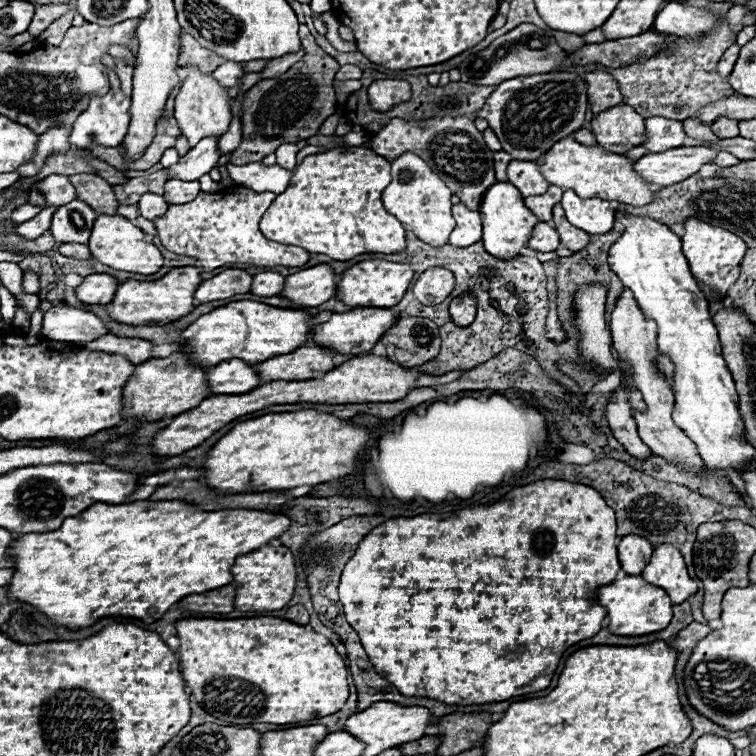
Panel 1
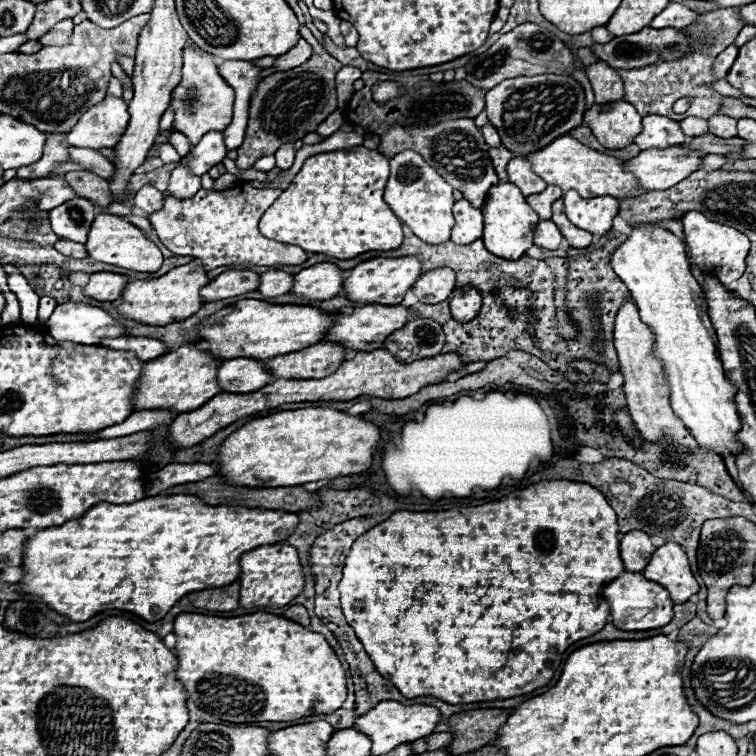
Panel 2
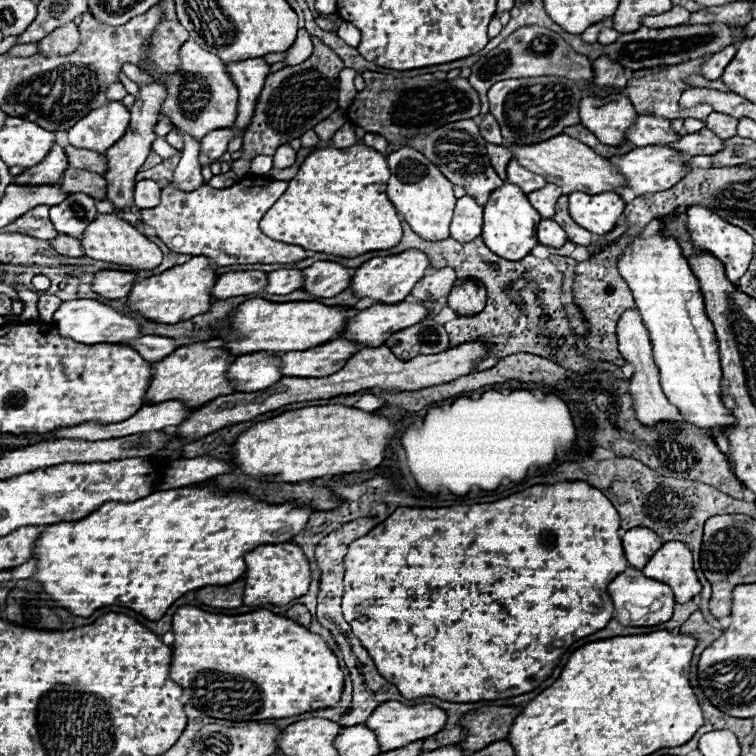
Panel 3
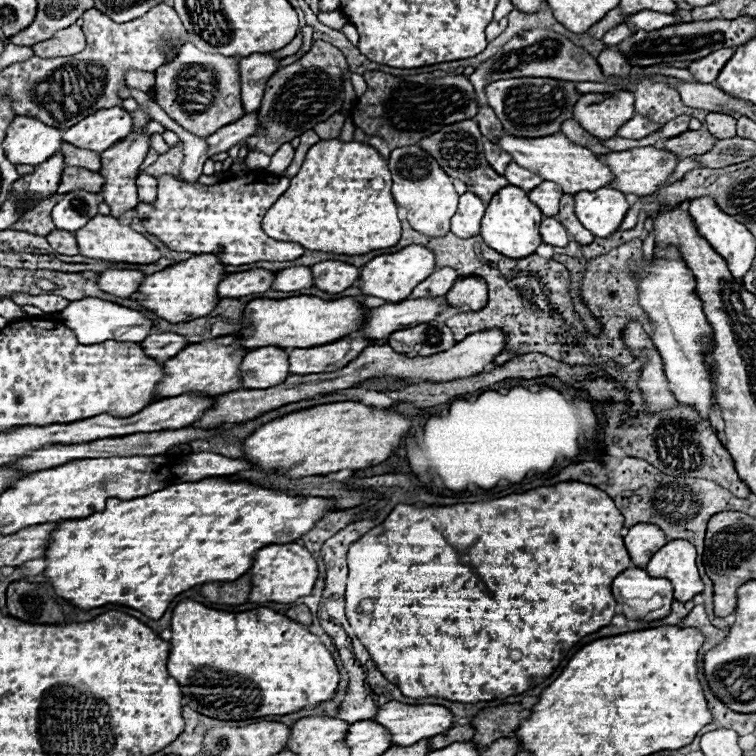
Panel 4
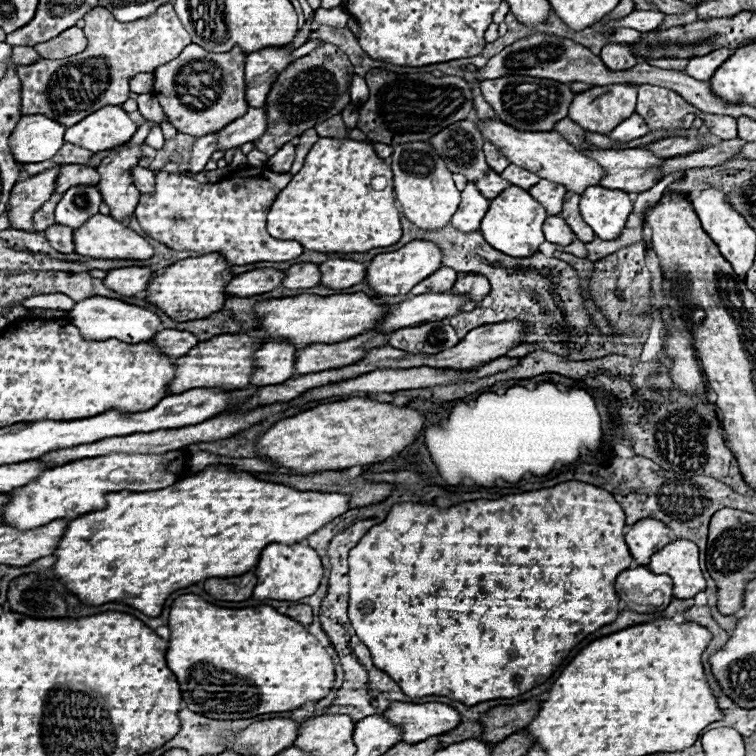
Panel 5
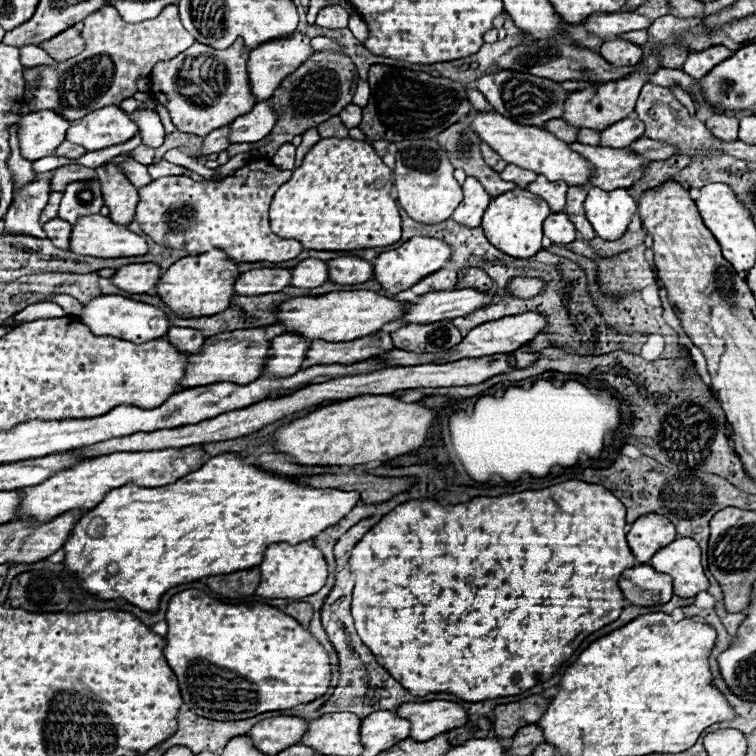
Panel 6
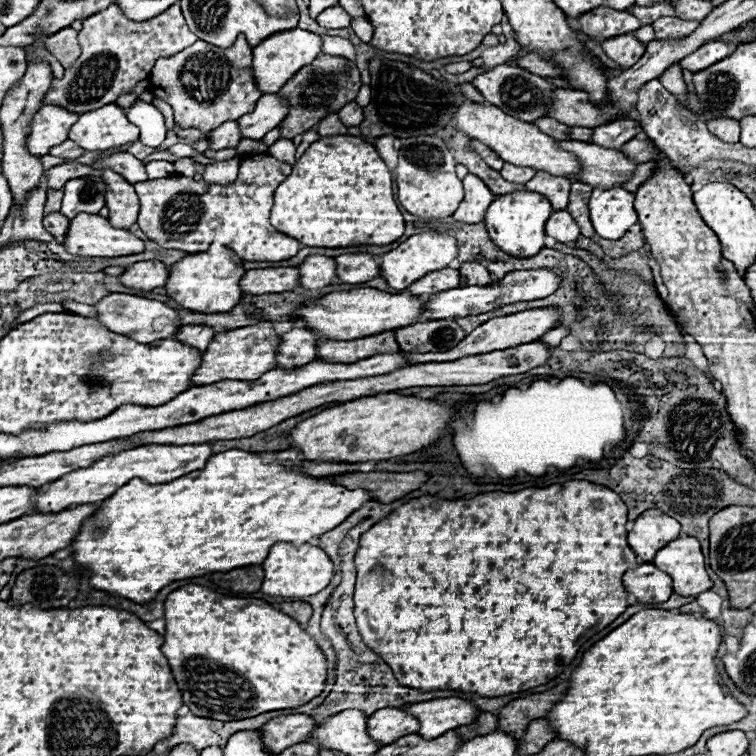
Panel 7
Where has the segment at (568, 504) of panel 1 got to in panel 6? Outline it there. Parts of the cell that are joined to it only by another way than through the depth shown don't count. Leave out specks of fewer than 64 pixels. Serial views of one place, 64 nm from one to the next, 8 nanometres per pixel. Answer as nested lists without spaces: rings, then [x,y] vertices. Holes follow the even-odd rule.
[[[568,480],[568,482],[562,482],[562,484],[556,484],[556,486],[550,486],[550,488],[544,488],[544,490],[526,490],[526,492],[518,492],[518,494],[504,494],[504,496],[478,496],[478,498],[472,498],[470,502],[464,502],[464,504],[454,504],[454,506],[442,506],[442,504],[436,504],[436,500],[410,500],[406,504],[400,504],[396,506],[390,514],[386,514],[372,530],[368,530],[364,534],[364,538],[354,546],[352,550],[352,556],[350,556],[350,566],[352,566],[352,572],[354,572],[354,580],[356,580],[356,586],[354,586],[354,592],[352,592],[352,616],[354,616],[354,624],[356,624],[356,630],[358,630],[358,636],[362,638],[362,642],[372,650],[372,654],[378,658],[380,664],[384,664],[384,668],[388,668],[388,672],[406,688],[410,690],[414,696],[426,696],[426,694],[432,694],[432,692],[452,692],[456,696],[460,696],[462,700],[468,700],[468,702],[480,702],[480,700],[492,700],[492,698],[500,698],[500,696],[514,696],[514,694],[522,694],[526,692],[528,688],[534,688],[538,682],[546,682],[550,680],[558,670],[560,666],[570,660],[570,656],[574,654],[574,650],[584,642],[586,636],[590,636],[592,632],[604,628],[606,624],[614,622],[620,612],[624,610],[624,594],[618,586],[618,578],[620,574],[626,570],[626,568],[632,568],[636,558],[634,554],[630,552],[628,544],[626,544],[626,532],[624,532],[624,526],[626,526],[626,508],[624,504],[620,504],[620,500],[608,492],[604,486],[598,486],[598,484],[588,484],[588,482],[580,482],[580,480]]]

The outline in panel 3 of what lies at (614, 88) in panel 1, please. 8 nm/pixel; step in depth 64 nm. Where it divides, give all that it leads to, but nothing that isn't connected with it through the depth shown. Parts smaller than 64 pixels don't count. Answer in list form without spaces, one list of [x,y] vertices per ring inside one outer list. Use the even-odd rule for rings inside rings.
[[[600,56],[594,62],[594,84],[598,86],[612,86],[612,88],[624,88],[628,82],[628,70],[624,70],[616,60],[610,56]]]

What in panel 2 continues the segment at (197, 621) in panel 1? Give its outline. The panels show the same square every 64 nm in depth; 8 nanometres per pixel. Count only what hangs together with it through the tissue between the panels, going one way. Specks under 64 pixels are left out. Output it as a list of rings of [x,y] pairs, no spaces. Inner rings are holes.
[[[182,612],[174,620],[176,634],[176,678],[188,690],[194,704],[226,722],[290,722],[302,716],[328,714],[338,710],[346,700],[344,668],[322,634],[310,632],[304,626],[274,616],[268,612],[254,612],[246,616],[220,618],[196,612]]]

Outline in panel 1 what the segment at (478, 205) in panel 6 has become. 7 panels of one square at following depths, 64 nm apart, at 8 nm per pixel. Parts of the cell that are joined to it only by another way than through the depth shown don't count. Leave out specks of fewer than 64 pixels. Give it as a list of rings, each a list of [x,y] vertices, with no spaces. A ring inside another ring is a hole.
[[[462,202],[452,206],[452,216],[456,218],[456,228],[450,234],[450,244],[464,248],[482,238],[482,220],[480,212],[468,210]]]

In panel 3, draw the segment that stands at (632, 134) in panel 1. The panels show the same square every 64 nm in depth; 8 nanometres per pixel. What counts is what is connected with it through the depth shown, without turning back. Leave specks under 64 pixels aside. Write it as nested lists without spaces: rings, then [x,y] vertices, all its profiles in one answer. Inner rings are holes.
[[[614,94],[614,98],[586,96],[580,100],[580,124],[606,146],[626,140],[624,132],[634,124],[636,116],[630,98],[624,94]]]

